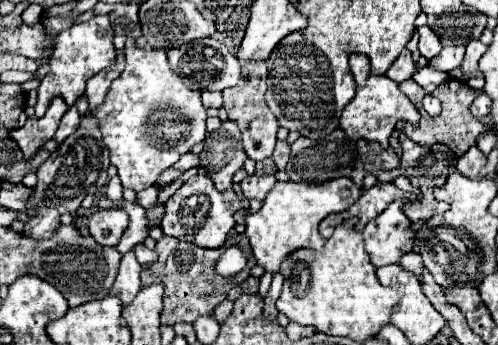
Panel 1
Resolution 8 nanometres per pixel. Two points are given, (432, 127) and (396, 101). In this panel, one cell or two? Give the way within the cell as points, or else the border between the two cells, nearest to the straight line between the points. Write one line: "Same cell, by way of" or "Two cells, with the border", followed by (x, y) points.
Two cells, with the border (399, 83), (400, 90), (414, 103), (414, 106), (416, 106), (421, 114), (418, 123), (409, 125)

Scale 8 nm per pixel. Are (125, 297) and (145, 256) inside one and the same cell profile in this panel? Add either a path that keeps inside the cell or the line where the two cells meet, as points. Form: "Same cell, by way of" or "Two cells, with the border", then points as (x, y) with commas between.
Two cells, with the border (133, 250), (134, 254), (136, 255), (136, 258), (138, 259), (138, 262), (144, 268)

